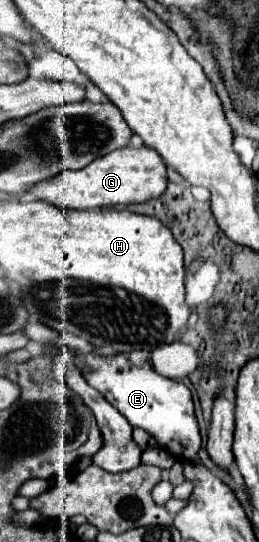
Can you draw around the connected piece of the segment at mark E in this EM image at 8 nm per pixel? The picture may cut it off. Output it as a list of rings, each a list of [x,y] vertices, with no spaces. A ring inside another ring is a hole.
[[[63,351],[63,353],[53,355],[53,365],[51,365],[53,377],[57,373],[59,375],[67,373],[69,367],[79,369],[81,375],[85,377],[85,381],[93,389],[101,391],[103,397],[113,407],[117,407],[117,411],[129,421],[133,428],[141,428],[154,437],[159,447],[172,453],[173,444],[175,456],[187,461],[196,459],[199,449],[201,449],[201,435],[199,435],[199,425],[197,425],[197,419],[193,413],[191,391],[183,383],[161,377],[159,373],[155,373],[155,369],[149,363],[133,365],[125,353],[105,357],[95,351],[89,351],[89,353]],[[63,363],[65,363],[65,371],[63,371]]]

